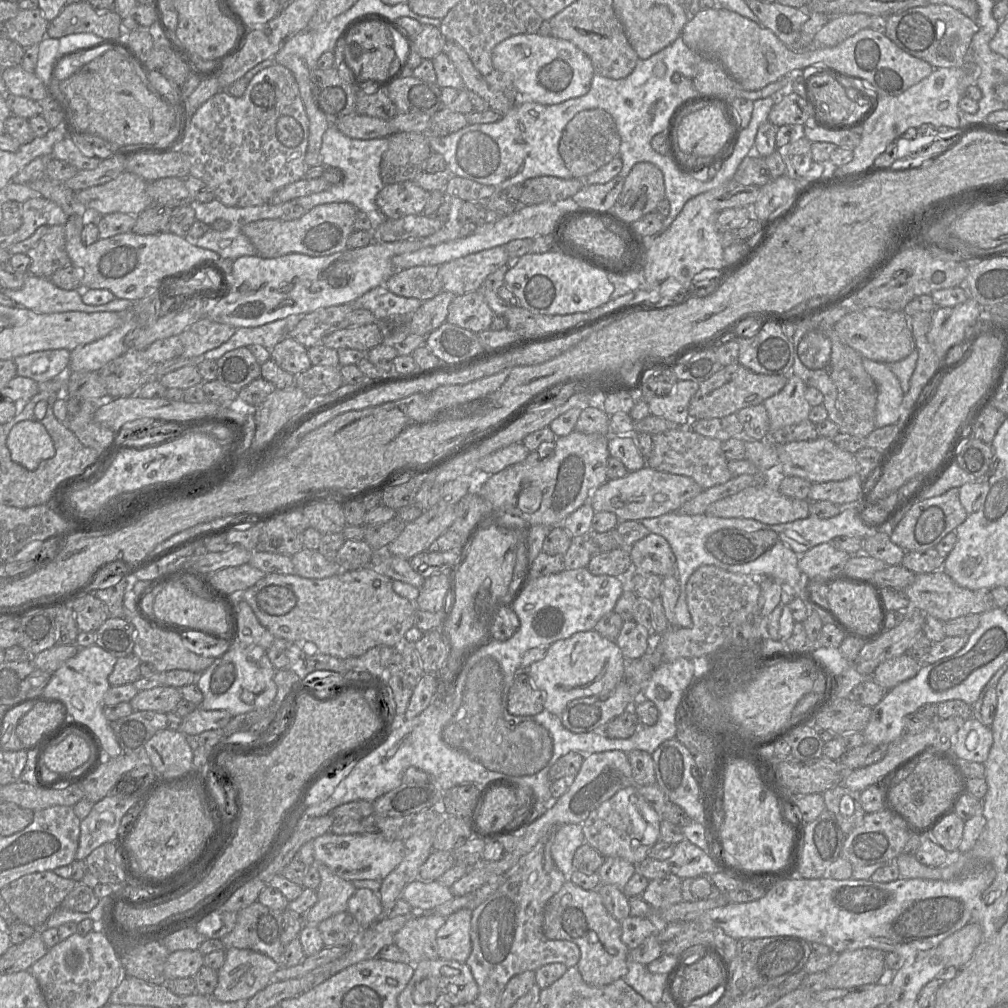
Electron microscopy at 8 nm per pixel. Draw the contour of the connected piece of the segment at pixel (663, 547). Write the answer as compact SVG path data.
M649 533L629 548L629 553L635 572L661 577L675 574L676 557L668 541L658 534Z

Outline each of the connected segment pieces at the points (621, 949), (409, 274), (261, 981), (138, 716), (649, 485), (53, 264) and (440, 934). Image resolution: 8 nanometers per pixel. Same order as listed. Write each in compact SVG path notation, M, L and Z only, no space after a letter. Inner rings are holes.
M567 880L544 908L543 934L549 940L567 940L576 944L580 950L576 967L583 981L589 986L602 987L623 979L628 973L627 959L630 950L621 940L620 922L606 910L597 890L584 890Z
M422 265L397 270L385 283L392 293L424 302L439 294L442 284L437 265Z
M225 950L225 962L218 972L213 996L221 1002L247 1002L266 988L280 966L270 957L250 950Z
M133 711L111 724L122 753L142 753L147 741L167 728L167 714L157 711Z
M646 465L640 470L629 472L625 477L608 479L591 494L589 503L595 512L612 512L620 521L640 521L678 511L685 502L702 491L690 477L657 471Z
M64 225L47 227L26 254L30 258L28 273L37 277L50 278L58 269L71 265L65 249Z
M462 908L449 915L436 933L438 958L465 963L471 953L472 910Z

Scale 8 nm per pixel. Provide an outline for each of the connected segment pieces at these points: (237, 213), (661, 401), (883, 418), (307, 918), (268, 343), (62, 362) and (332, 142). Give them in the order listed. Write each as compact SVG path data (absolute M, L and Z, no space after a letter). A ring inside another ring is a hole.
M218 199L201 203L192 201L195 219L208 225L208 230L198 239L191 240L198 247L216 252L224 260L235 260L241 256L257 255L257 250L241 229L250 222L262 219L280 219L283 213L283 204L263 204L259 206L229 207Z
M678 380L675 389L667 396L656 396L649 402L650 415L662 417L678 425L689 425L689 404L700 384Z
M862 358L862 364L878 388L875 427L896 424L901 418L901 403L904 397L898 378L885 363Z
M317 863L321 882L316 890L317 902L301 916L304 925L319 925L325 919L347 910L350 897L356 888L351 881L333 873L325 864Z
M290 315L286 318L278 319L258 327L237 328L235 333L220 346L208 350L197 358L189 359L197 359L196 361L205 359L217 361L230 350L244 346L248 347L252 344L259 344L271 350L281 339L291 334L291 331L302 316L303 315Z
M66 349L43 350L16 357L17 376L30 378L37 383L63 379L68 372L70 351Z
M330 124L322 137L320 149L320 162L324 166L333 166L341 169L344 174L343 181L331 185L327 190L307 196L297 197L294 203L309 211L321 204L333 202L347 202L353 204L358 211L367 214L372 224L372 230L377 228L385 219L378 209L375 197L383 188L384 183L380 177L381 157L388 145L388 137L374 139L356 139L341 133L333 124Z

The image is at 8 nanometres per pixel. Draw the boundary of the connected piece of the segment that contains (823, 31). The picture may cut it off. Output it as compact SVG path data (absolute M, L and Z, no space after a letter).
M864 13L844 14L830 20L816 33L813 48L834 47L857 32L870 28L871 16Z

